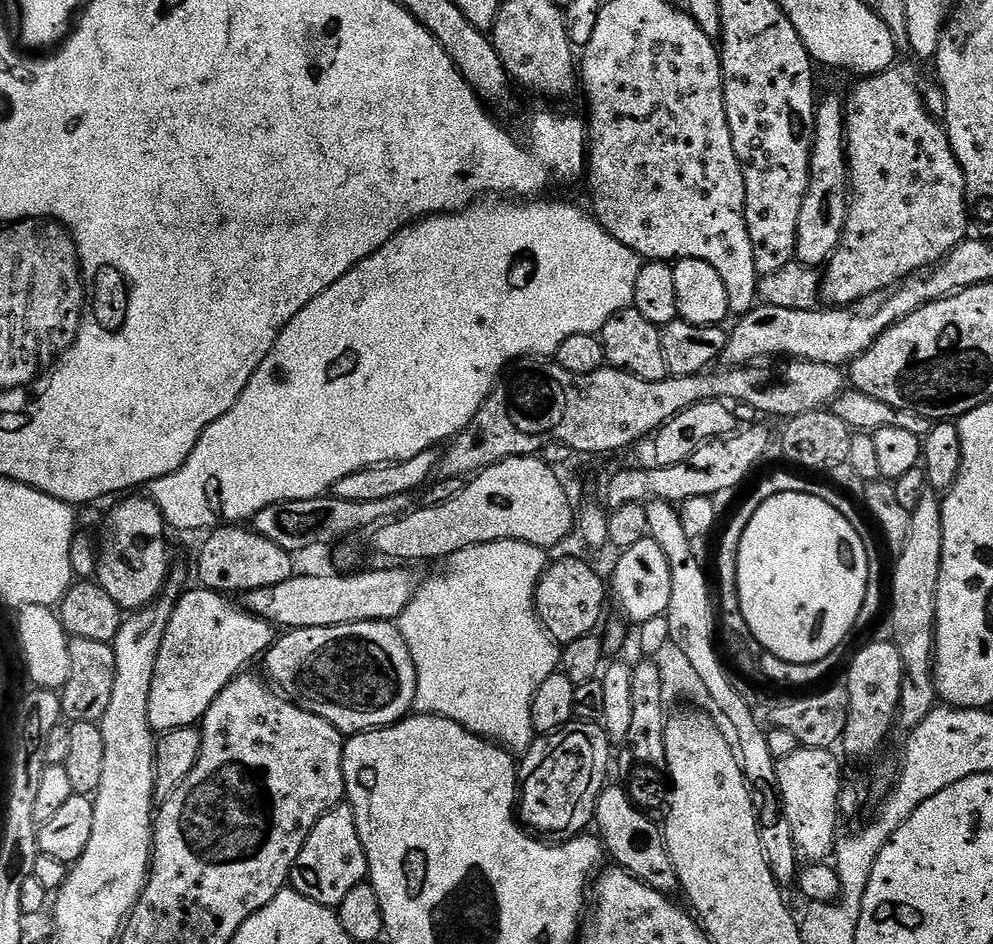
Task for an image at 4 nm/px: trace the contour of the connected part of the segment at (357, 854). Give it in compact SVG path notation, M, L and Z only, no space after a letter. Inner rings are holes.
M341 802L328 809L314 830L306 838L298 858L292 863L291 887L298 894L333 910L339 909L342 898L354 890L354 886L368 880L368 859L358 838L358 826L351 804Z

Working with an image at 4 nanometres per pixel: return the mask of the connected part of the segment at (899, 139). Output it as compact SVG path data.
M893 66L877 76L857 79L852 93L846 96L846 151L850 173L850 199L848 201L848 217L840 245L832 252L832 256L826 261L826 267L822 272L822 300L828 306L857 304L860 300L871 300L887 293L907 280L908 277L913 276L915 272L922 272L939 264L969 235L970 204L966 199L964 172L960 169L960 163L957 162L956 156L952 152L952 143L948 141L948 134L943 123L928 111L925 104L925 93L916 85L915 70L900 67Z

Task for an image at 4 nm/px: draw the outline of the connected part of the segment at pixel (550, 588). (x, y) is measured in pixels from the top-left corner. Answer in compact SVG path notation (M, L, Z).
M576 556L553 559L540 575L536 587L536 613L544 623L544 629L561 646L574 642L574 638L593 635L605 619L604 603L607 600L610 600L610 588L605 577L603 580L586 561Z

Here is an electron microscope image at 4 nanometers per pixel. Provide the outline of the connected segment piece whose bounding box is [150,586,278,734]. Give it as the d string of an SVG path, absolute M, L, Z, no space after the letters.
M196 586L193 592L185 591L180 599L176 601L176 609L170 618L170 626L166 626L166 638L162 638L162 650L158 650L158 662L154 666L154 682L150 686L150 722L153 729L157 733L172 732L176 728L191 728L199 725L204 719L206 710L210 710L210 706L214 702L214 698L218 698L218 694L222 694L222 690L234 679L235 676L241 675L245 671L244 668L252 659L263 657L268 649L272 647L277 639L278 632L273 625L268 624L262 618L258 618L253 612L245 610L239 603L231 604L227 595L212 591L211 588Z

